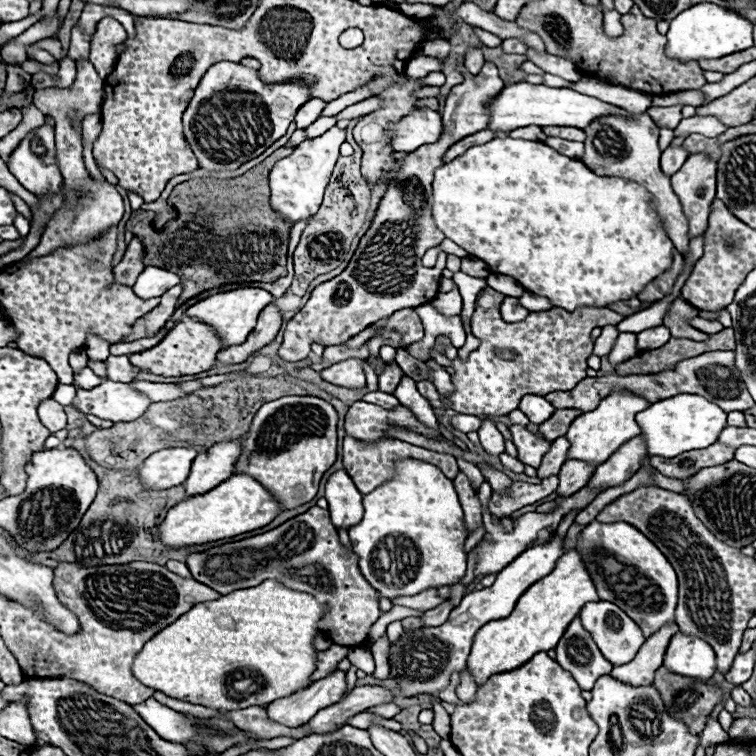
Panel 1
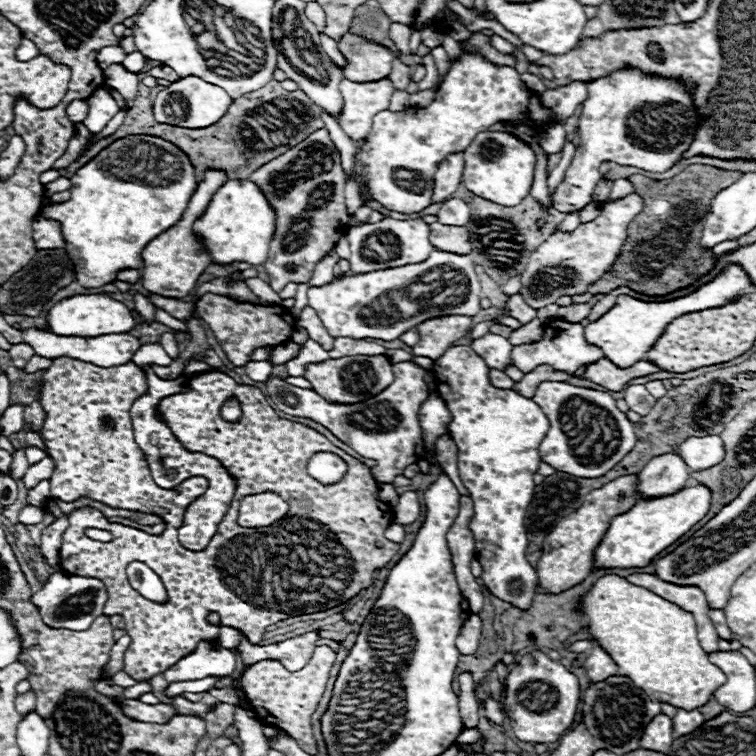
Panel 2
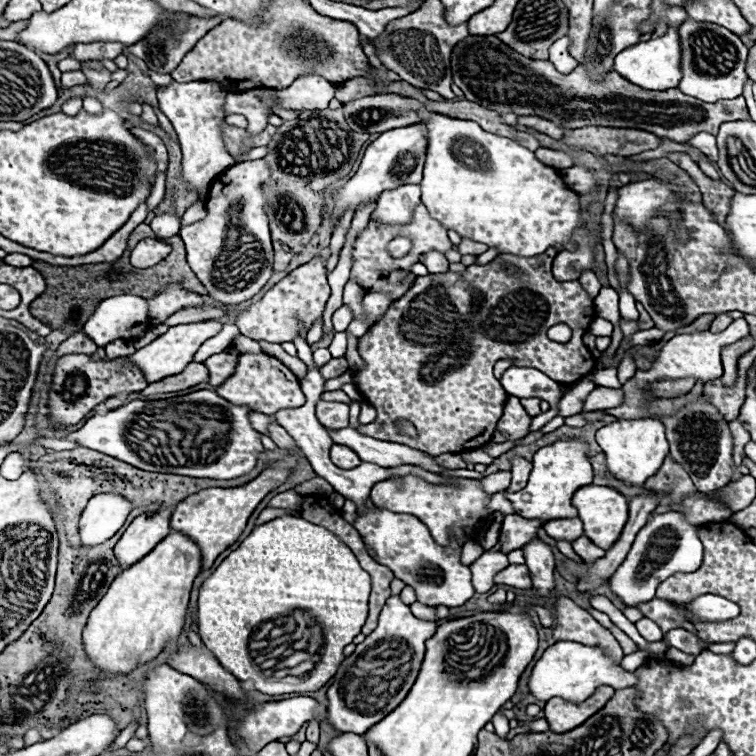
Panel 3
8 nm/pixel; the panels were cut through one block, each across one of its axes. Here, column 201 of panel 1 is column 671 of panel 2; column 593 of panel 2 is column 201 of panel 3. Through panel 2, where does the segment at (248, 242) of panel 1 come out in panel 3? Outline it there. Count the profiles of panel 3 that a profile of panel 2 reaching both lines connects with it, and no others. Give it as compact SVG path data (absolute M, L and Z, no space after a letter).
M138 224L134 228L134 232L128 238L128 252L124 252L116 262L104 262L104 264L84 264L84 266L50 266L46 262L34 260L32 268L36 268L44 280L46 280L46 292L40 294L32 304L30 304L30 312L34 318L42 320L44 324L48 324L52 330L62 330L62 332L70 332L70 326L66 330L66 302L72 302L72 306L76 306L80 312L84 312L86 316L90 316L94 312L94 308L98 306L100 300L110 298L112 294L142 294L144 298L152 298L158 290L162 290L168 284L178 282L180 286L186 286L188 290L194 290L198 294L206 294L206 288L200 284L200 280L196 278L196 274L190 270L190 266L186 264L186 254L184 254L184 244L180 240L180 236L172 236L170 240L166 240L166 244L172 246L172 252L156 266L152 268L134 268L130 264L130 250L142 240L142 238L154 238L154 232L150 230L148 224Z

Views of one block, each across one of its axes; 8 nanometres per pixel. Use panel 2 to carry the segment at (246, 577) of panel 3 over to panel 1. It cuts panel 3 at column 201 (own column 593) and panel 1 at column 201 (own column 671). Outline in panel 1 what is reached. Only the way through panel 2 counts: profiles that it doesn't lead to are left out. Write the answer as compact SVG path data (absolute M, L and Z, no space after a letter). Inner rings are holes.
M264 580L258 586L234 590L216 600L198 602L186 614L182 614L166 630L158 632L138 658L134 660L132 672L138 680L154 690L164 692L170 698L186 700L192 704L202 704L216 710L242 710L248 706L266 706L274 700L286 698L310 686L310 676L316 670L318 650L314 648L314 638L320 634L318 622L324 618L326 606L320 604L312 594L286 588L282 582ZM238 670L252 670L264 678L264 688L256 694L242 696L232 688L232 676Z

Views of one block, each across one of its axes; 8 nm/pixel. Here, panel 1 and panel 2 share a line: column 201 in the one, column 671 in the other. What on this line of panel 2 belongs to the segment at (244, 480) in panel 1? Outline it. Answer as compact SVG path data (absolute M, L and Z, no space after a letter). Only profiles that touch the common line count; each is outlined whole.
M688 486L676 494L640 500L632 510L614 516L608 532L594 550L594 570L600 568L644 568L664 548L684 536L696 522L700 522L710 508L710 490L706 486Z

